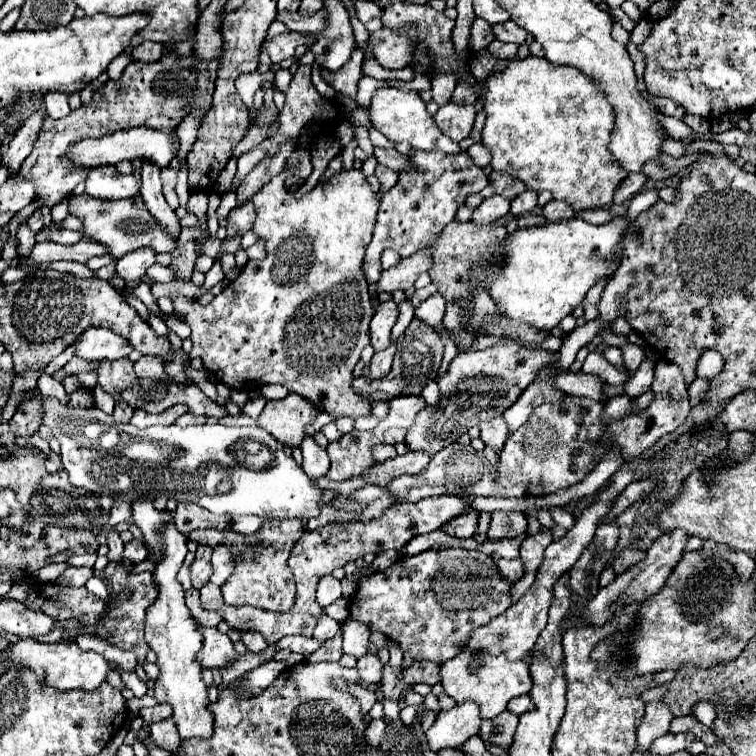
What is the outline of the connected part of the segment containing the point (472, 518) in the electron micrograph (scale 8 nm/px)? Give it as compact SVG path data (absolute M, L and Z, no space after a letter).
M471 509L471 513L463 513L463 517L455 517L455 521L449 521L441 527L443 533L447 533L449 537L457 537L457 539L467 539L473 537L477 531L477 511Z

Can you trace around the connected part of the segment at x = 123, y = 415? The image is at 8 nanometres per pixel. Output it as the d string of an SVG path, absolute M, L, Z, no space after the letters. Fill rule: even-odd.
M117 397L115 401L117 401L117 403L115 403L115 411L113 411L115 421L119 421L119 423L129 423L129 419L131 419L131 415L133 415L133 409L131 409L129 405L123 405L123 401L119 401L119 397Z

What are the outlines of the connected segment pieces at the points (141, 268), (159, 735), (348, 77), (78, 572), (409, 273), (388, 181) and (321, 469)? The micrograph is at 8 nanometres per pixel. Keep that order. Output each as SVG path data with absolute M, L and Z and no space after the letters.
M135 249L135 253L127 253L127 257L117 261L117 275L123 277L129 283L137 281L141 275L145 275L147 267L155 263L155 251L153 249Z
M171 717L167 721L159 721L155 725L149 727L151 731L151 739L165 751L177 751L181 745L181 737L175 729L175 723L171 721Z
M355 49L347 65L343 69L331 73L327 69L321 69L321 77L339 93L355 95L357 93L357 81L361 79L361 65L363 65L363 49Z
M67 567L57 579L57 583L69 585L69 587L81 587L87 583L89 577L93 577L93 569L89 567Z
M423 249L413 253L407 259L401 259L399 265L387 269L381 273L381 279L377 281L377 293L383 291L397 291L397 289L409 289L417 281L417 277L431 269L431 251Z
M377 165L377 169L375 169L375 177L377 177L377 181L381 183L381 191L383 191L383 193L389 191L389 189L397 183L397 179L399 179L399 175L397 175L395 171L387 169L385 165Z
M307 437L301 443L301 451L303 451L303 471L307 477L311 479L319 479L325 477L329 471L329 455L323 447L319 447L315 443L313 437Z

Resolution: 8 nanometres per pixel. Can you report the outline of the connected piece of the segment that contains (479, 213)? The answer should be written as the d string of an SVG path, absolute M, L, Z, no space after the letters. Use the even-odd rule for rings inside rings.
M493 195L489 199L485 199L471 215L471 221L475 221L477 225L489 225L495 223L499 219L503 219L509 213L509 201L505 197Z

